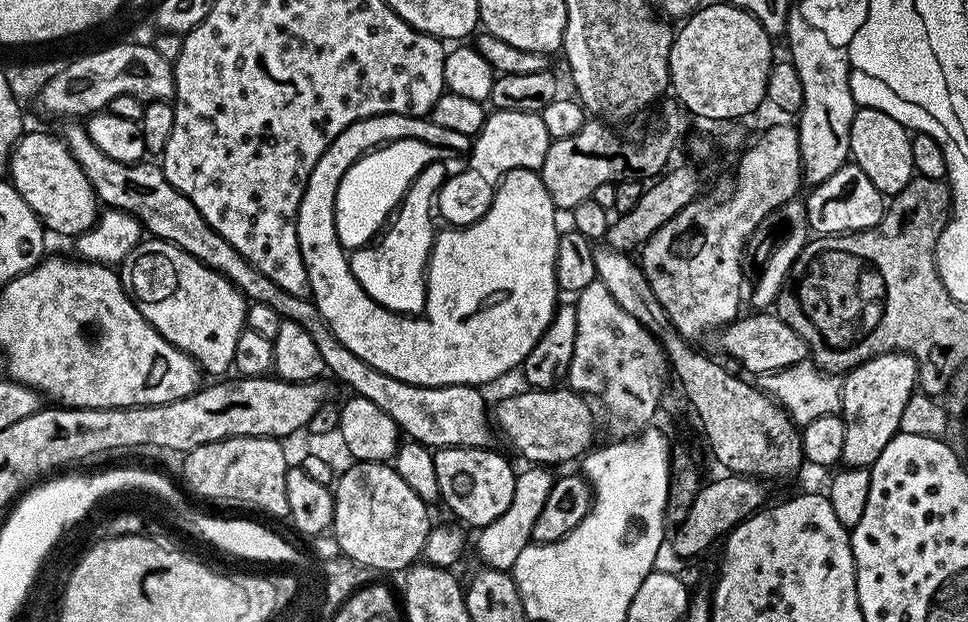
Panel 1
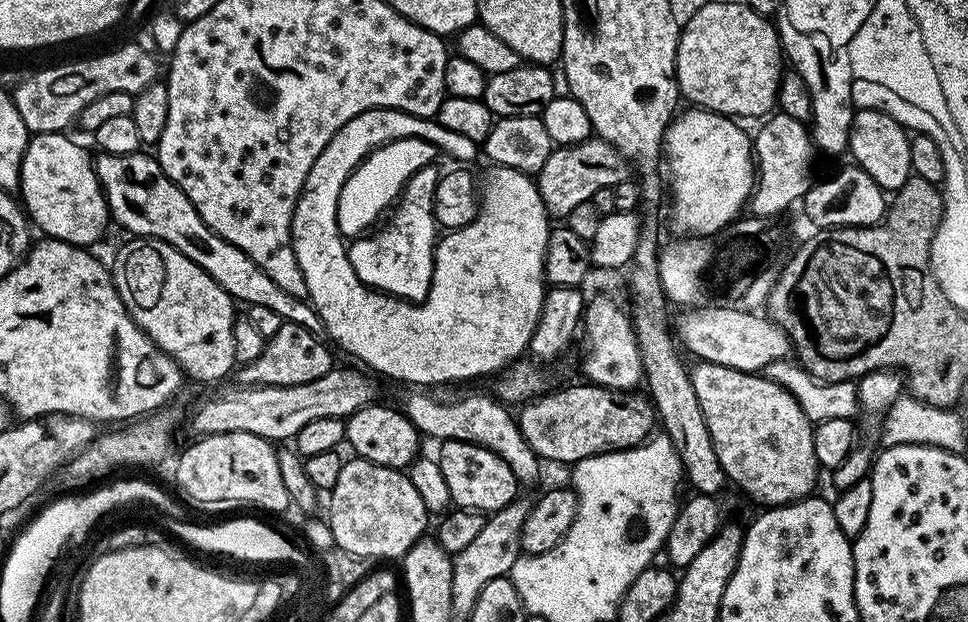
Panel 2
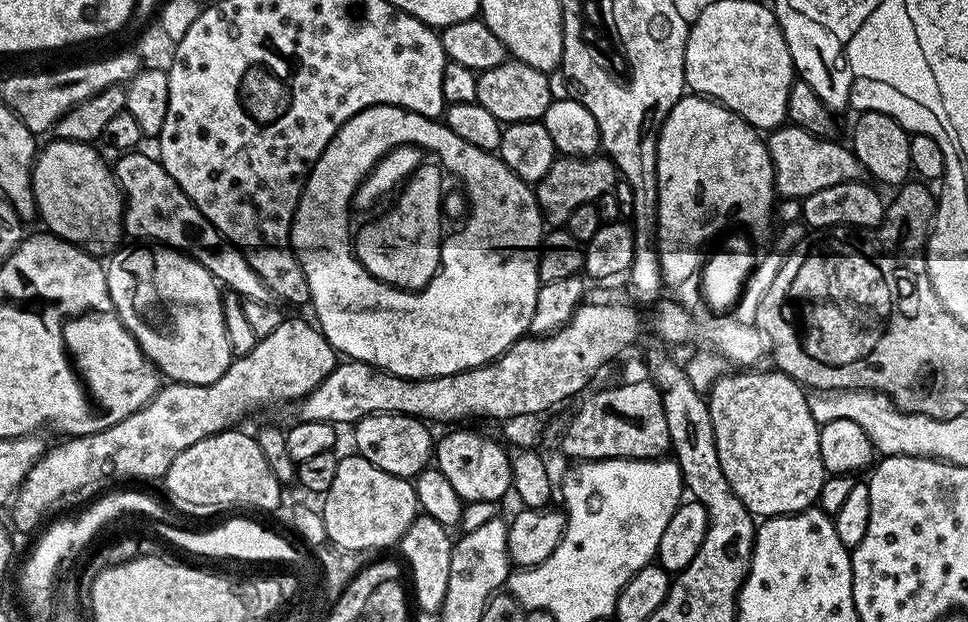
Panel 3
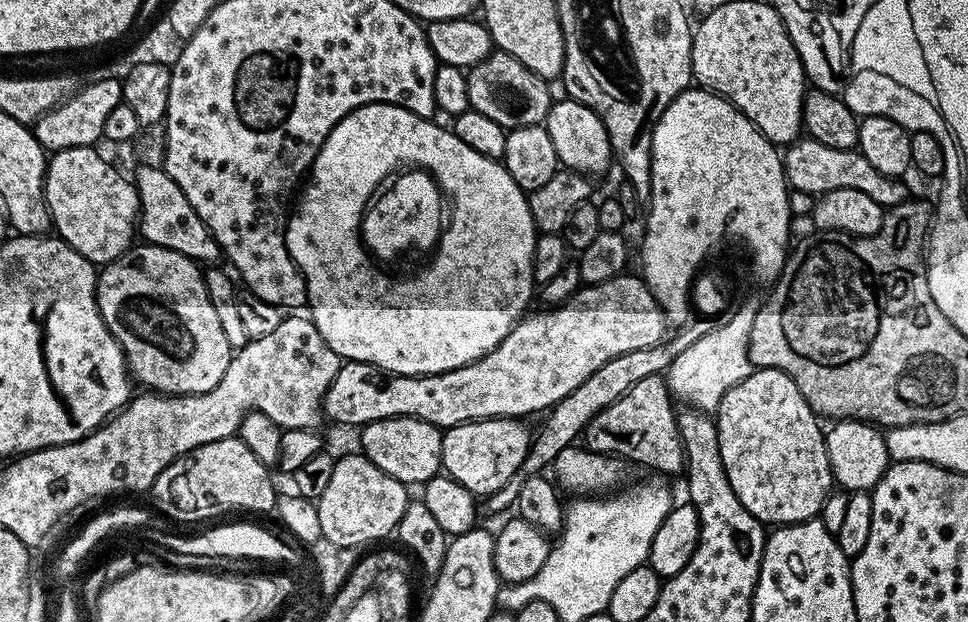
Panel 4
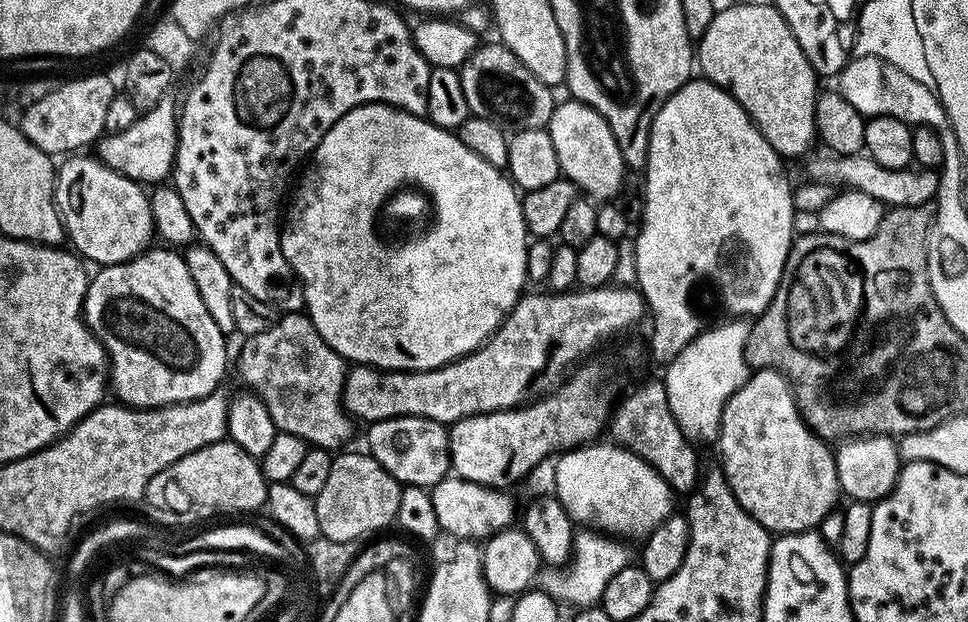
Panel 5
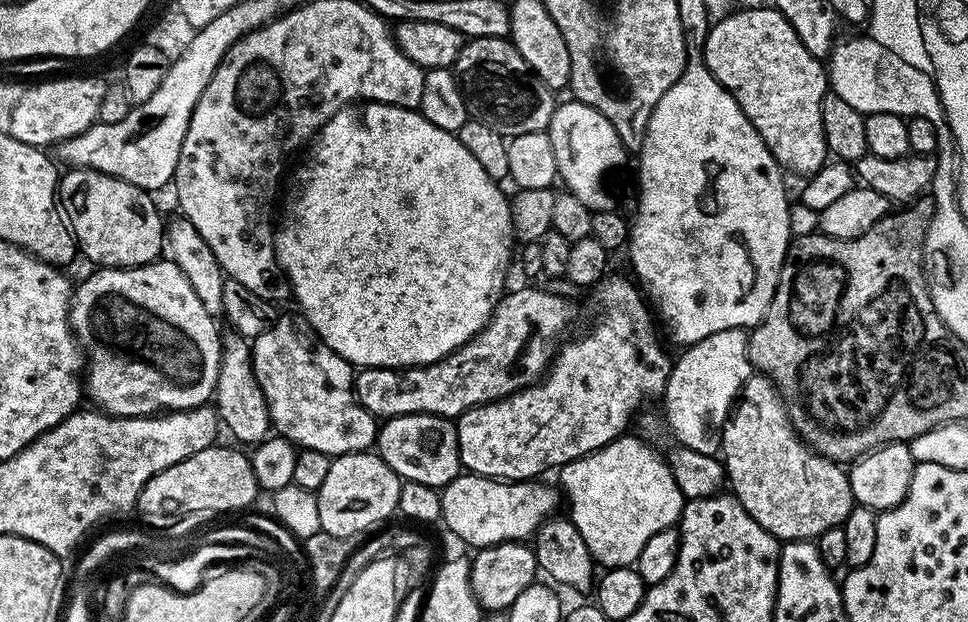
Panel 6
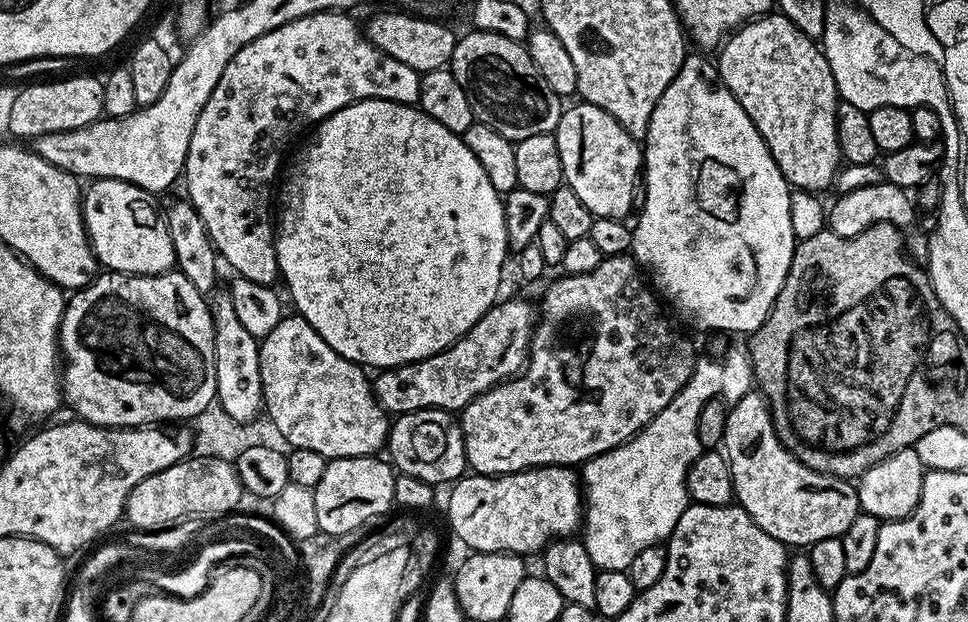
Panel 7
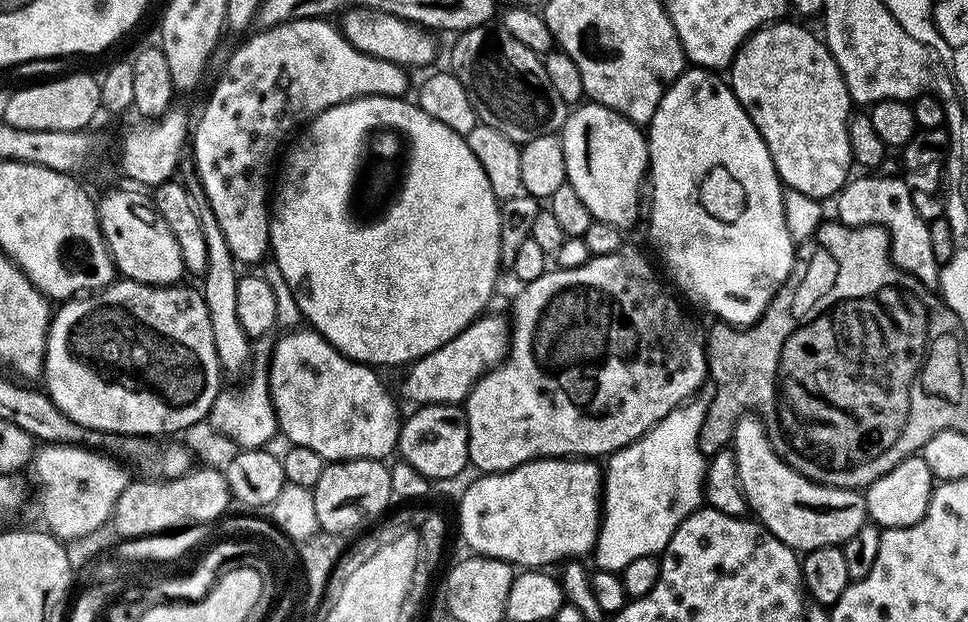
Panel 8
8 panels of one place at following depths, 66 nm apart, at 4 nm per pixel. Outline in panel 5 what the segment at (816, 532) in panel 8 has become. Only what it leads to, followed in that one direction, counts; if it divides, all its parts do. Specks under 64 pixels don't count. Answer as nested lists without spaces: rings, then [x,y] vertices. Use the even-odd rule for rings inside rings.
[[[773,368],[753,371],[748,381],[728,399],[720,419],[718,447],[719,463],[730,490],[741,506],[769,533],[811,532],[819,529],[831,512],[837,511],[839,504],[836,503],[842,500],[842,493],[833,449],[800,417],[788,379]]]

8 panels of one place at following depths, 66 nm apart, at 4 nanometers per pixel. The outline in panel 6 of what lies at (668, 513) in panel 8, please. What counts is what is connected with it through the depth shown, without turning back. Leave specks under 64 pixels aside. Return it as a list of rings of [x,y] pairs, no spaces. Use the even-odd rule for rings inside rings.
[[[743,328],[722,330],[718,334],[702,338],[702,342],[687,345],[681,351],[684,353],[680,360],[678,356],[673,363],[672,373],[662,397],[662,416],[683,447],[709,454],[717,451],[717,437],[716,440],[712,437],[708,427],[716,419],[719,421],[729,415],[729,405],[724,405],[720,400],[735,401],[741,395],[748,377],[753,375],[754,369],[748,361],[748,338],[749,333]],[[625,434],[611,440],[606,447],[559,469],[559,487],[566,497],[566,504],[568,500],[570,519],[574,526],[578,526],[578,534],[582,534],[586,546],[592,551],[593,561],[597,565],[604,564],[600,566],[605,569],[635,565],[638,554],[642,554],[642,546],[646,546],[654,534],[673,527],[679,521],[680,512],[686,503],[682,490],[678,490],[674,482],[674,474],[668,468],[667,459],[663,455],[659,456],[648,444],[651,443],[645,442],[639,435]]]

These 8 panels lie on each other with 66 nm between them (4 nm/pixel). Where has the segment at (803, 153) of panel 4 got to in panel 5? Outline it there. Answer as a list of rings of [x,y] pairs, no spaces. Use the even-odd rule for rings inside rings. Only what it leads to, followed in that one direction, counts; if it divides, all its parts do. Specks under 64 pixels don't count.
[[[823,154],[816,156],[808,164],[809,181],[843,186],[845,189],[870,194],[870,198],[878,198],[878,202],[889,209],[905,208],[906,206],[922,206],[933,203],[940,191],[940,172],[931,168],[920,168],[912,172],[911,167],[890,170],[890,166],[878,166],[874,158],[866,154],[858,156],[833,156]]]

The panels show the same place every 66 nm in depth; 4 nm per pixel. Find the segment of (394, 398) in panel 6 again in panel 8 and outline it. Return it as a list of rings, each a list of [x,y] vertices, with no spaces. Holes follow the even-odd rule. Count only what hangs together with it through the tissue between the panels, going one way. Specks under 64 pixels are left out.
[[[507,315],[477,316],[466,330],[462,330],[450,342],[438,350],[426,354],[420,360],[407,365],[404,377],[400,380],[399,395],[412,403],[412,406],[429,404],[463,405],[470,390],[487,372],[494,371],[504,363],[510,351],[510,320]]]

